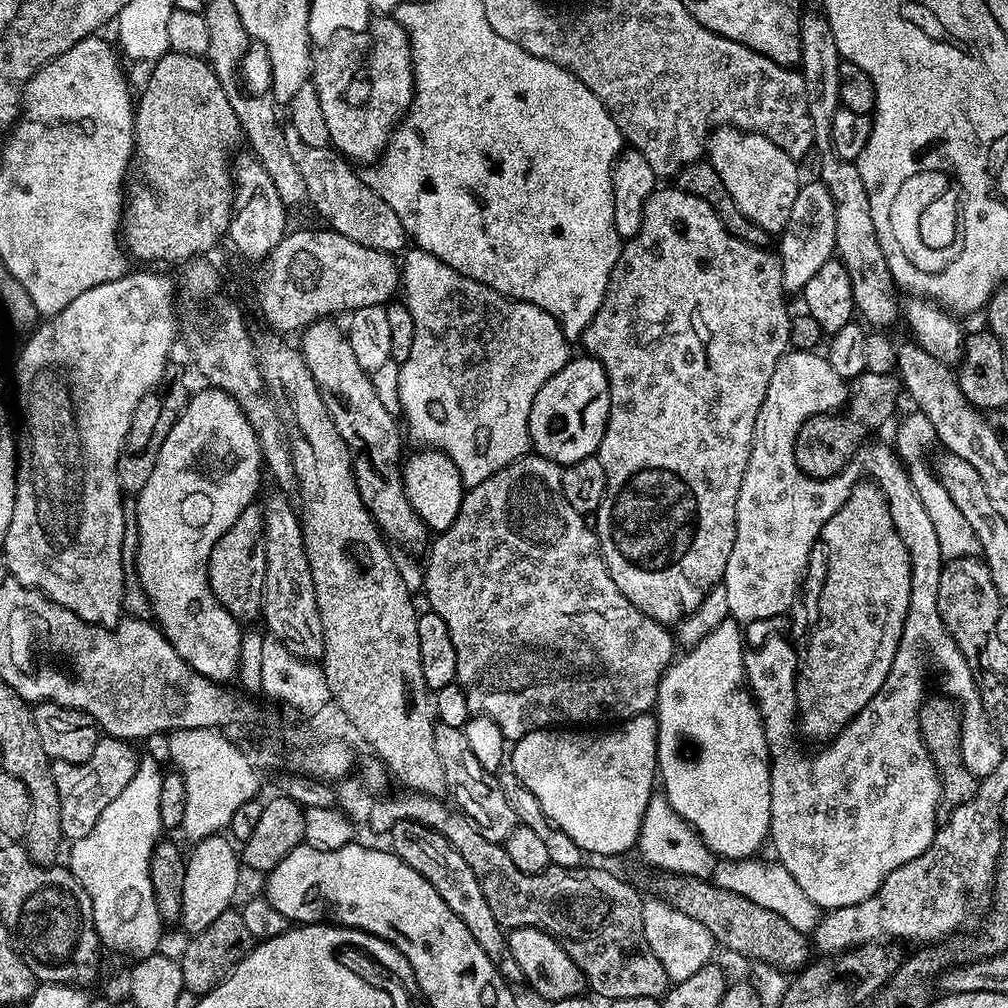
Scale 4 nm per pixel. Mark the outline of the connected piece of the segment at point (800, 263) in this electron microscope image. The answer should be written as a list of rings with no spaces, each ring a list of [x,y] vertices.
[[[801,183],[798,198],[794,200],[790,222],[778,240],[778,255],[784,275],[785,293],[799,293],[814,278],[836,252],[836,203],[825,184]]]

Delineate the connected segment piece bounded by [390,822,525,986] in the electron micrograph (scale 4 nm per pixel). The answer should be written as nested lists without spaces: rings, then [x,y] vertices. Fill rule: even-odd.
[[[411,822],[396,824],[392,828],[390,839],[392,839],[391,851],[401,864],[405,864],[413,872],[422,874],[422,878],[430,882],[432,889],[438,890],[437,898],[440,902],[448,909],[454,910],[455,916],[462,918],[462,922],[466,922],[466,929],[470,930],[470,934],[474,934],[474,943],[480,949],[486,950],[486,958],[496,968],[497,973],[507,980],[509,985],[523,985],[525,978],[522,966],[514,962],[514,954],[510,954],[505,929],[501,928],[494,918],[486,902],[486,894],[482,894],[482,886],[478,886],[478,878],[474,878],[474,870],[470,870],[466,858],[462,858],[462,854],[458,854],[458,850],[450,846],[445,836],[421,824]]]

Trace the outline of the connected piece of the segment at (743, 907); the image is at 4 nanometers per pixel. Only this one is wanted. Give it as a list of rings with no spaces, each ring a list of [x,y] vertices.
[[[664,874],[659,878],[661,880],[656,886],[655,895],[670,906],[682,910],[682,914],[690,914],[690,918],[695,918],[697,922],[702,922],[702,926],[706,926],[706,930],[710,930],[713,941],[719,947],[721,944],[722,947],[729,948],[730,951],[737,952],[740,956],[745,956],[748,962],[773,964],[774,967],[781,970],[789,970],[788,968],[800,970],[809,963],[809,937],[805,933],[794,930],[794,926],[790,926],[790,922],[786,922],[786,918],[778,918],[778,914],[774,914],[770,910],[762,910],[762,906],[758,906],[733,892],[724,892],[708,880],[698,880],[693,876],[677,876],[675,874]]]

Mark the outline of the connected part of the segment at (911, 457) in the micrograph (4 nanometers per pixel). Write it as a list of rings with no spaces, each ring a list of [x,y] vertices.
[[[912,410],[912,413],[896,428],[894,451],[903,460],[910,482],[914,486],[922,506],[926,506],[926,514],[930,518],[930,523],[934,526],[934,530],[938,530],[938,546],[942,546],[945,561],[961,560],[963,556],[975,557],[981,551],[981,547],[973,527],[970,526],[970,522],[966,522],[962,510],[958,510],[958,506],[954,506],[950,494],[946,494],[946,486],[936,475],[930,460],[928,464],[928,447],[936,443],[936,431],[930,424],[930,418],[926,418],[918,410]]]

